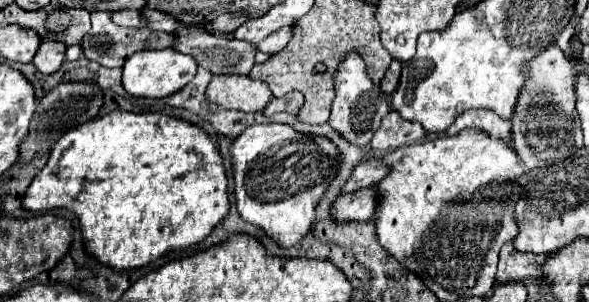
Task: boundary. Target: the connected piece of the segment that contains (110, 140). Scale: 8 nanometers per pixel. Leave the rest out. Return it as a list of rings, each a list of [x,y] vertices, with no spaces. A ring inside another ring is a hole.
[[[113,111],[87,121],[61,137],[45,167],[31,181],[21,205],[27,211],[61,207],[73,211],[81,225],[85,251],[115,271],[145,267],[165,251],[187,249],[203,241],[229,211],[225,169],[213,139],[203,129],[161,113],[127,111]],[[199,159],[203,159],[203,169],[197,167]]]

